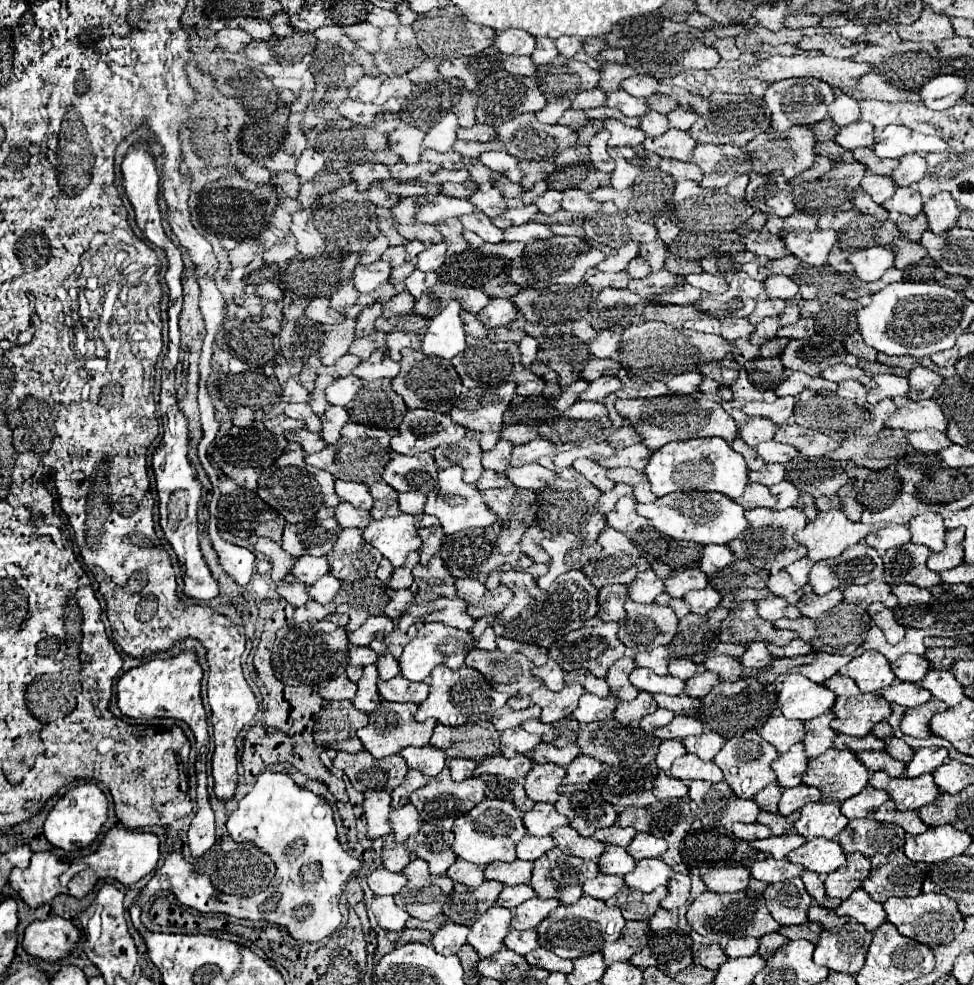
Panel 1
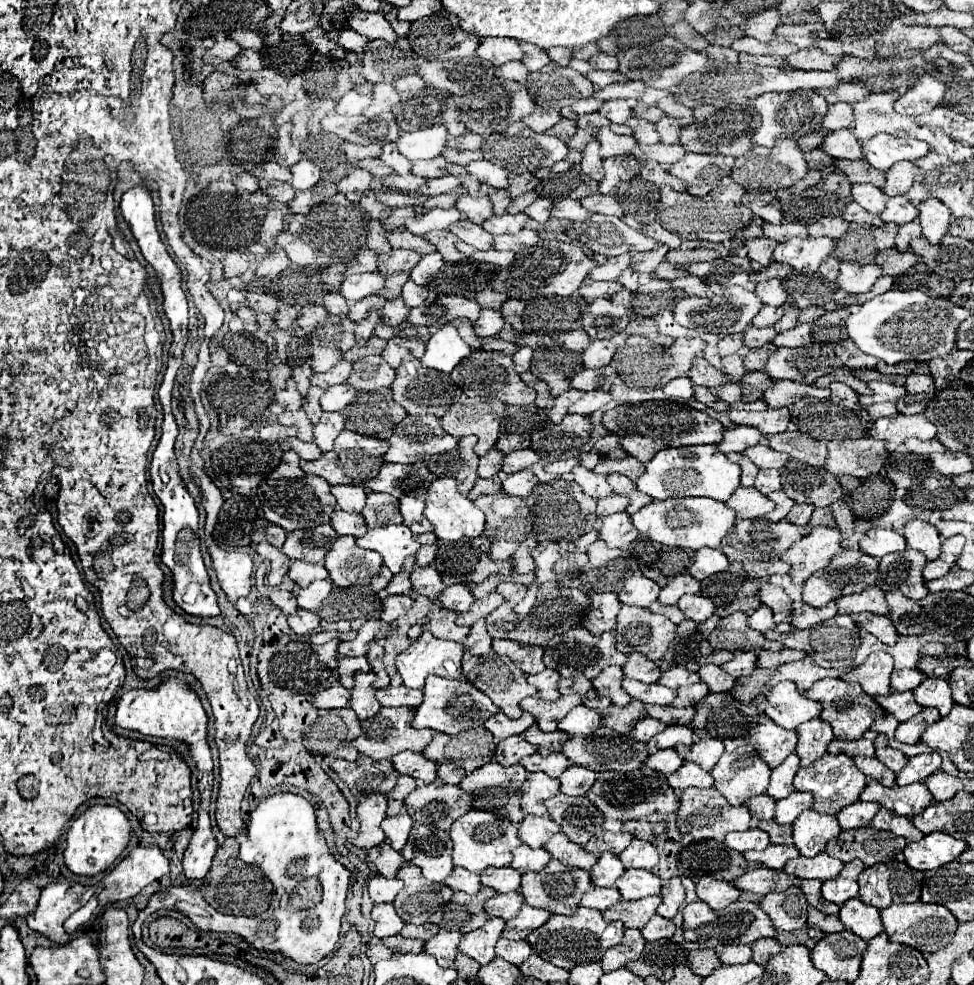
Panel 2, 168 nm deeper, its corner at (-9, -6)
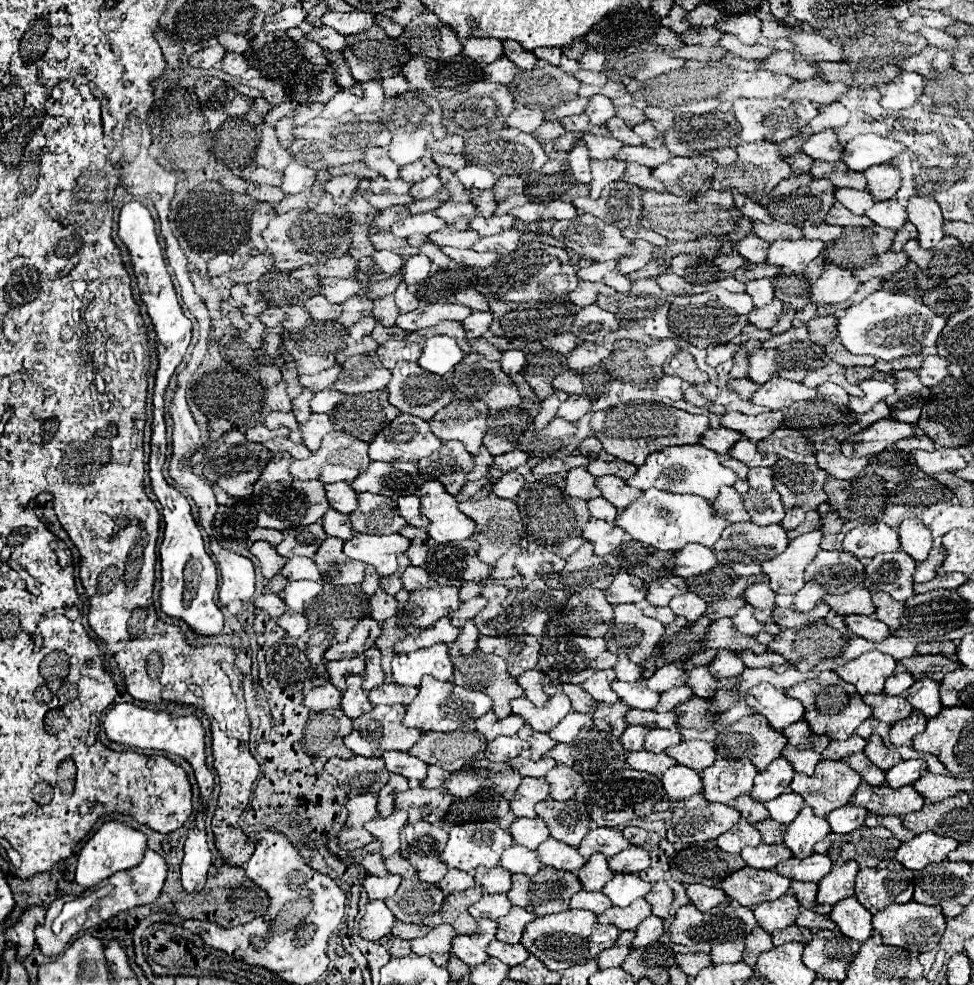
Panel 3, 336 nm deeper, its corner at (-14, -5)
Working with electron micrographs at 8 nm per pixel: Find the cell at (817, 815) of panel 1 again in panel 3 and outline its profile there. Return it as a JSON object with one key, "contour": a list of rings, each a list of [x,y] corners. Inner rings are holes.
{"contour":[[[804,806],[800,814],[788,824],[782,842],[792,850],[794,858],[806,858],[812,854],[812,846],[830,834],[830,826],[824,818],[812,814],[810,806]]]}

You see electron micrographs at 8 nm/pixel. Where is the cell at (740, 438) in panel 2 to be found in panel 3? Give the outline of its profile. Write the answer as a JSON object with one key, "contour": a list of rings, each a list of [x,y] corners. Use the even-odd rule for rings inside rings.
{"contour":[[[708,428],[704,434],[702,434],[702,446],[706,446],[706,448],[710,448],[710,450],[714,450],[716,454],[728,454],[728,450],[730,450],[730,446],[734,444],[734,442],[738,442],[742,436],[738,434],[738,432],[732,432],[732,430],[728,430],[728,428],[716,428],[716,430],[712,430],[712,428]]]}

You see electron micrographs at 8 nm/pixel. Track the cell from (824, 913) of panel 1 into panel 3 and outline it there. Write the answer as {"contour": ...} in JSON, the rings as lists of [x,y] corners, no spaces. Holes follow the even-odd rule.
{"contour":[[[800,908],[798,916],[796,916],[796,924],[804,926],[804,928],[810,928],[810,930],[818,930],[818,928],[834,930],[836,928],[836,924],[828,916],[820,916],[820,914],[816,914],[812,910],[806,910],[806,908]]]}

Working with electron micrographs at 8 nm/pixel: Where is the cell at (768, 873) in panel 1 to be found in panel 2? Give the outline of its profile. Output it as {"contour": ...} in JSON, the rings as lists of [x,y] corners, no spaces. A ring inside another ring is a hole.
{"contour":[[[753,869],[753,871],[747,871],[745,875],[737,877],[733,881],[733,885],[737,889],[743,889],[743,891],[753,891],[753,893],[761,893],[761,895],[767,895],[771,891],[785,891],[789,889],[797,879],[795,877],[789,877],[785,871],[773,871],[773,869]]]}

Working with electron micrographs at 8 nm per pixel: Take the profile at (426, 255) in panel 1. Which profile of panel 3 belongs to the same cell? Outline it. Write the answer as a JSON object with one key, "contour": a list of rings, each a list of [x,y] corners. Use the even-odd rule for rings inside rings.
{"contour":[[[422,254],[410,256],[406,258],[406,262],[402,264],[402,280],[408,286],[408,292],[416,292],[420,282],[430,274],[430,260]]]}

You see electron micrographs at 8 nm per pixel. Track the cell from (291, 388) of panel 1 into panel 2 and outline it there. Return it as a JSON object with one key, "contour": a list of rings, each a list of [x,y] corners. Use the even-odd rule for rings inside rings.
{"contour":[[[289,379],[289,381],[287,381],[287,387],[285,387],[283,391],[277,391],[275,401],[277,401],[279,405],[283,405],[285,409],[289,409],[289,411],[301,409],[303,397],[301,397],[299,391],[297,391],[297,383],[295,383],[293,379]]]}

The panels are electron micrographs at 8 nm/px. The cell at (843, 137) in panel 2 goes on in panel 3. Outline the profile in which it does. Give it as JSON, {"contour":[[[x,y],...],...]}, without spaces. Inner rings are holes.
{"contour":[[[822,130],[812,134],[800,148],[806,156],[822,162],[838,162],[842,156],[842,148],[832,130]]]}

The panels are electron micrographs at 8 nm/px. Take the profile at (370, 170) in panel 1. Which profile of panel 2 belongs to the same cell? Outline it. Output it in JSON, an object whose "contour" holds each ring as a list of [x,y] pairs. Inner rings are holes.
{"contour":[[[353,169],[345,179],[339,181],[339,191],[345,193],[351,201],[355,201],[355,195],[357,199],[371,187],[371,181],[373,181],[373,175],[365,169]]]}

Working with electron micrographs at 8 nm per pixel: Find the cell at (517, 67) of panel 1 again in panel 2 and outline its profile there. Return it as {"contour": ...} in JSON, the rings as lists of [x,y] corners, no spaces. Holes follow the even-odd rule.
{"contour":[[[509,61],[509,63],[501,65],[501,67],[497,67],[495,75],[501,77],[501,79],[513,79],[513,81],[525,83],[527,77],[529,77],[529,69],[521,61]]]}

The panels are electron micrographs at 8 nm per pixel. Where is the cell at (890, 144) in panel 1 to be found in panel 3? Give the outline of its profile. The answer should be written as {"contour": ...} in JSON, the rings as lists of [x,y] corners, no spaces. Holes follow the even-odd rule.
{"contour":[[[866,134],[866,136],[856,136],[852,138],[842,152],[842,162],[846,162],[848,170],[852,172],[864,172],[866,168],[874,164],[884,164],[898,152],[902,152],[904,146],[876,136],[876,134]]]}

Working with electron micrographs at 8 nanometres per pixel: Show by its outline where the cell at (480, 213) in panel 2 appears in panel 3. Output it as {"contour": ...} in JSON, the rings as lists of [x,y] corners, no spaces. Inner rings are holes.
{"contour":[[[444,202],[434,212],[448,226],[454,226],[456,230],[466,230],[470,218],[474,218],[478,214],[478,210],[472,202]]]}

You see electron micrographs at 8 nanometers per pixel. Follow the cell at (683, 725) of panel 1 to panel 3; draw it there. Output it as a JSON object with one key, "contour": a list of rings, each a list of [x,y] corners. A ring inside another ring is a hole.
{"contour":[[[670,728],[670,730],[648,730],[646,740],[644,740],[644,750],[664,752],[668,746],[674,746],[680,742],[682,742],[682,736],[674,728]]]}

